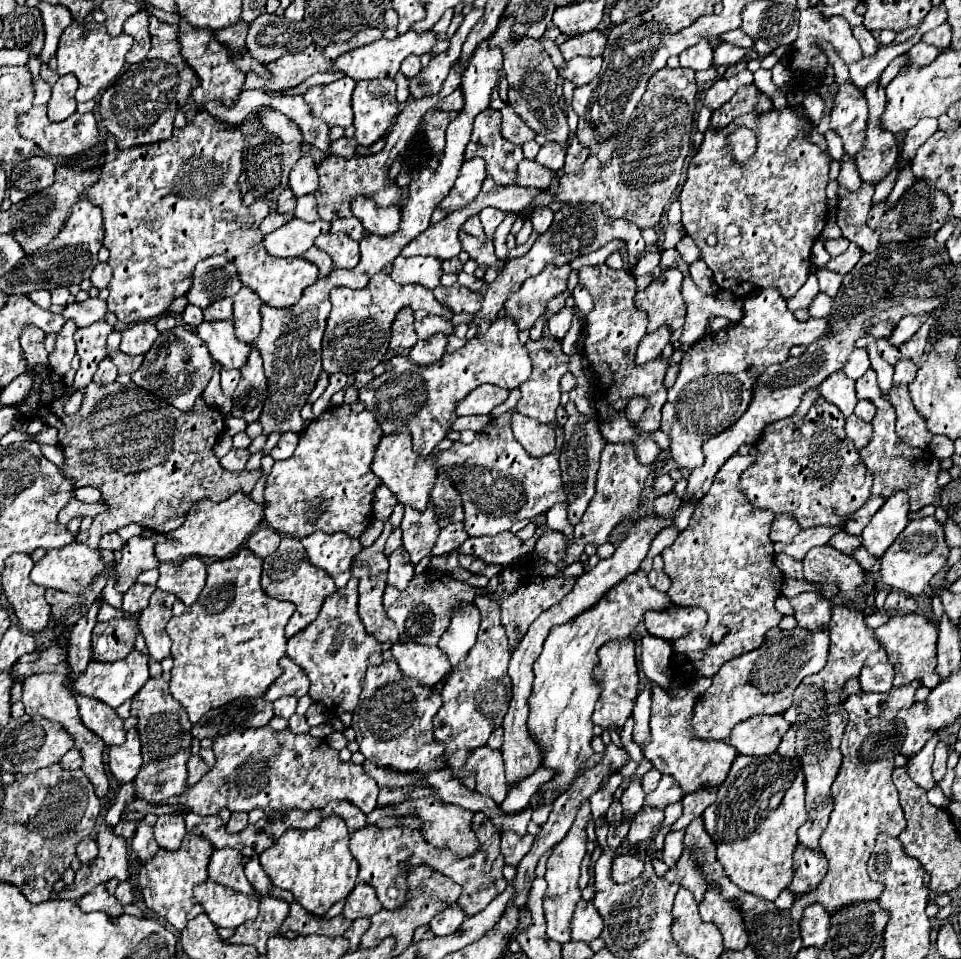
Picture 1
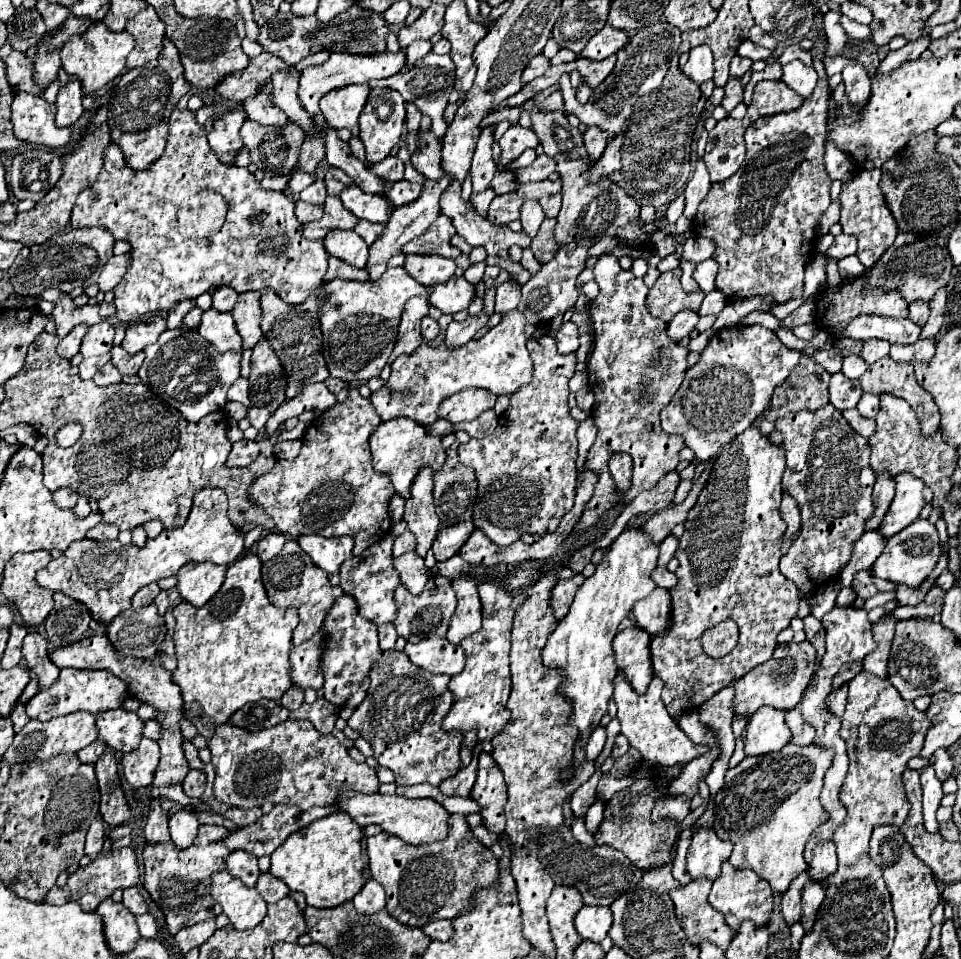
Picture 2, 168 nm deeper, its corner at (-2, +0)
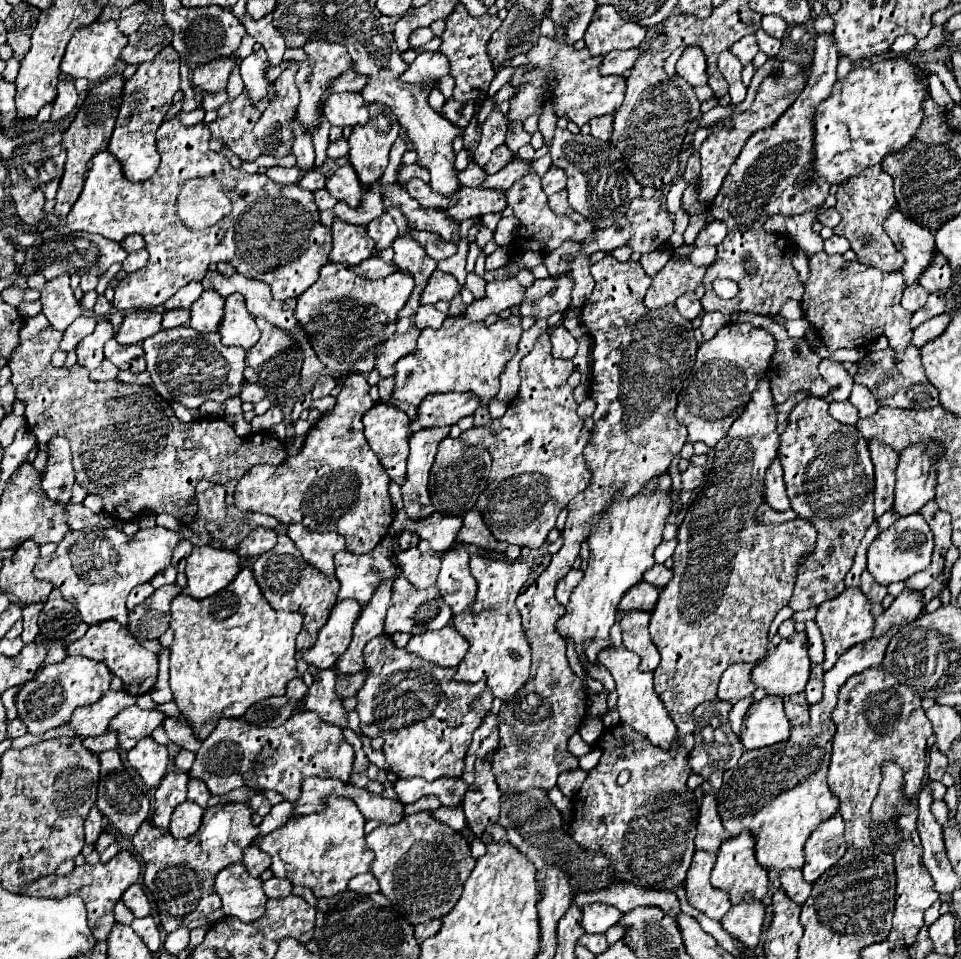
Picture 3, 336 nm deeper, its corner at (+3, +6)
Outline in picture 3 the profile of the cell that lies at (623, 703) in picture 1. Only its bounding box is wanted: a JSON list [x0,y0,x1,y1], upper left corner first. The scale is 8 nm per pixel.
[620,610,660,672]

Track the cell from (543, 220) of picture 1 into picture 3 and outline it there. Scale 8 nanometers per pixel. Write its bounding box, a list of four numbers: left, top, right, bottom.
[542,166,566,196]

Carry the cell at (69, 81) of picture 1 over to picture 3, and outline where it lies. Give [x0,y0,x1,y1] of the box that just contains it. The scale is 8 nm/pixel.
[52,80,78,122]

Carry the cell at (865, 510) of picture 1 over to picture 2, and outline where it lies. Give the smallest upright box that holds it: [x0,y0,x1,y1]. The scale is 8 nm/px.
[865,474,895,530]

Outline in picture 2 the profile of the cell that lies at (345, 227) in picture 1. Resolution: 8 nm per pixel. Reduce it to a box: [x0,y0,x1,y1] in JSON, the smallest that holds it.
[353,220,385,246]

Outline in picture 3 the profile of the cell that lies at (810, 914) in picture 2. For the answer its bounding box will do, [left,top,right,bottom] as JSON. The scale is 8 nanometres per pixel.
[780,868,810,904]

